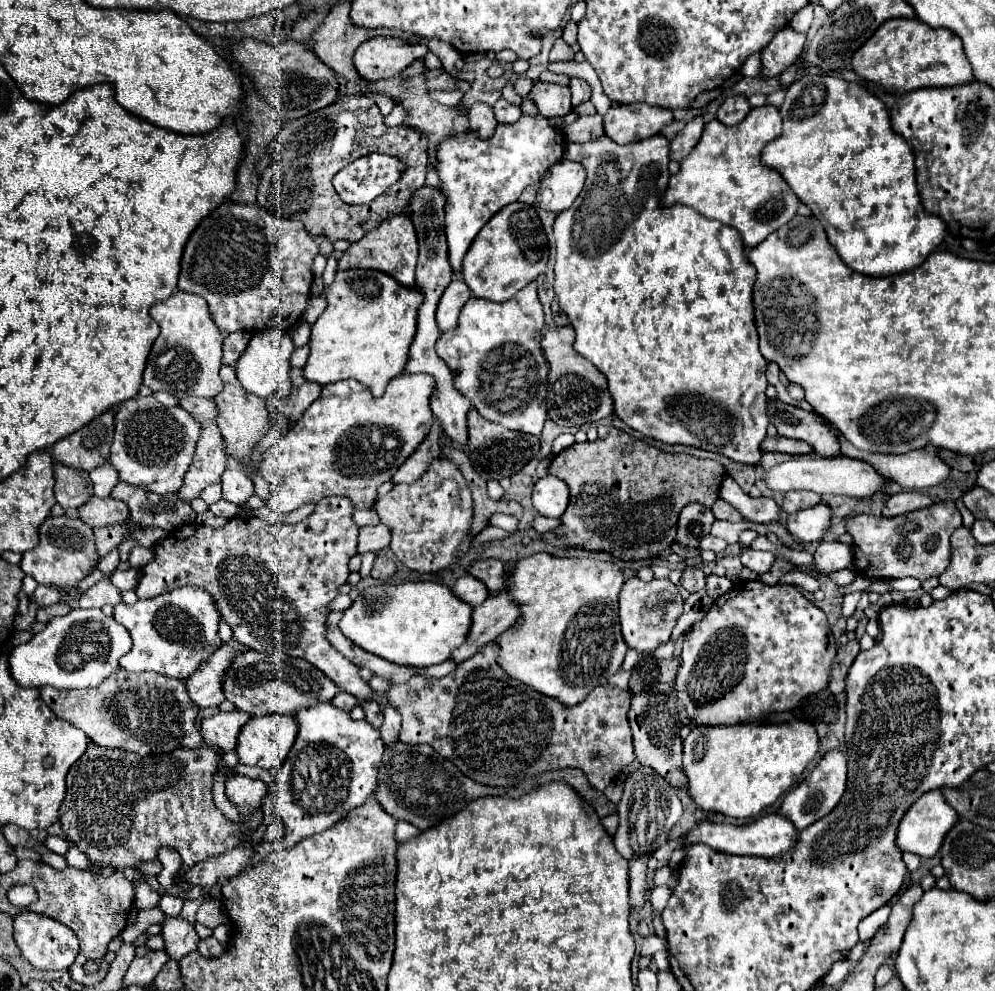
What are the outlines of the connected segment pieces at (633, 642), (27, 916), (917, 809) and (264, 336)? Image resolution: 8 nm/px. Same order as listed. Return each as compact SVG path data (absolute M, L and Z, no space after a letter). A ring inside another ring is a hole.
M638 576L628 578L620 590L620 626L626 644L638 652L652 652L660 644L666 644L672 628L682 616L682 604L682 596L670 580L654 578L644 582Z
M22 912L14 916L14 940L22 952L22 956L36 968L36 970L68 970L76 956L78 956L78 938L76 934L60 924L58 920L52 920L44 914L36 912Z
M930 790L926 794L922 794L922 798L918 798L918 802L914 802L914 806L910 806L910 810L902 816L902 822L898 826L898 834L896 834L896 846L904 852L912 852L918 856L934 856L946 836L946 832L954 826L954 822L958 820L958 814L946 804L944 796L940 790Z
M264 330L260 334L254 334L246 352L236 362L236 374L238 374L240 384L250 394L260 396L260 398L268 398L278 392L280 392L280 396L290 396L290 390L292 390L290 356L292 356L292 352L294 352L292 338L282 330Z

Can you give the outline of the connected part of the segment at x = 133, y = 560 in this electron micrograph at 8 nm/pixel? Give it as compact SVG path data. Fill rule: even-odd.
M136 546L136 548L132 548L128 562L130 562L132 568L142 568L146 562L150 562L150 558L152 558L152 550L150 548Z

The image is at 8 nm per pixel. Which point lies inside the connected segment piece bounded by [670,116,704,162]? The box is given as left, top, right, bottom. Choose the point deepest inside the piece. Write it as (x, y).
(680, 147)

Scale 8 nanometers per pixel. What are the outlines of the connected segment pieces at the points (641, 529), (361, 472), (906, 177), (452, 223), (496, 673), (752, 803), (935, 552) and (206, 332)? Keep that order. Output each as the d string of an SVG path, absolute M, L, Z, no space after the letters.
M598 426L598 440L576 442L562 450L554 456L548 474L562 478L570 486L570 504L558 530L558 534L568 540L570 548L608 552L620 560L642 560L658 556L676 540L678 514L686 504L700 502L710 508L718 500L726 468L716 460L664 452L614 426Z
M402 374L388 384L382 398L374 398L370 388L358 384L356 380L332 382L322 388L322 394L312 406L302 414L300 422L264 456L258 468L270 484L268 506L274 512L292 512L306 502L318 502L324 496L346 496L356 508L372 508L376 500L376 490L388 482L398 466L414 454L422 444L422 438L430 432L432 412L430 396L434 392L434 378L430 374Z
M818 74L802 76L792 82L780 106L784 120L782 134L762 150L762 162L776 168L790 184L794 194L822 222L828 240L840 258L866 276L890 276L918 268L946 236L946 222L926 214L916 184L914 154L908 142L892 130L884 102L856 82Z
M522 114L514 124L498 124L494 136L488 140L474 138L466 132L440 144L438 174L442 192L446 194L448 262L454 278L462 278L462 260L480 228L506 204L516 202L526 186L536 184L540 176L564 156L564 146L564 134L550 126L542 114Z
M486 644L478 654L458 664L454 672L444 678L412 678L406 684L390 686L388 702L402 716L400 742L402 744L430 744L438 754L454 762L474 782L488 786L518 786L530 776L546 770L580 768L588 776L590 786L604 790L632 760L632 730L628 722L630 692L614 686L596 686L586 700L576 706L562 706L534 688L512 680L496 662L498 644Z
M810 722L694 726L684 740L688 794L702 810L748 818L788 792L818 754L818 732Z
M942 500L934 502L928 508L922 508L918 512L910 512L906 516L896 516L896 518L884 518L884 516L850 516L846 530L854 538L854 566L868 578L880 578L880 580L890 580L890 578L906 578L914 576L918 580L926 580L930 576L940 576L944 572L944 562L950 558L950 536L956 528L962 526L962 518L958 508L954 506L952 500Z
M178 290L170 300L158 302L150 308L152 318L160 324L160 336L156 338L144 370L144 384L158 392L168 392L176 398L204 396L214 398L222 392L222 380L218 376L224 334L214 326L204 298Z

